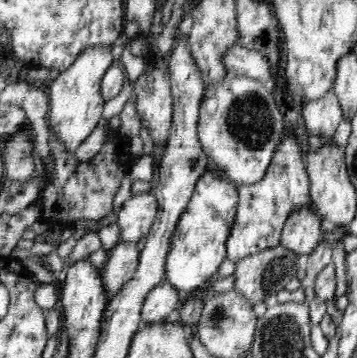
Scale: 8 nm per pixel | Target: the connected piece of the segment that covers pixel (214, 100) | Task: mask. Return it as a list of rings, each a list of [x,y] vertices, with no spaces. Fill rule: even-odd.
[[[227,75],[217,87],[205,89],[199,109],[198,140],[210,161],[225,171],[229,181],[239,187],[255,185],[269,169],[275,151],[283,141],[285,123],[283,117],[286,105],[273,96],[269,85],[245,77]]]

